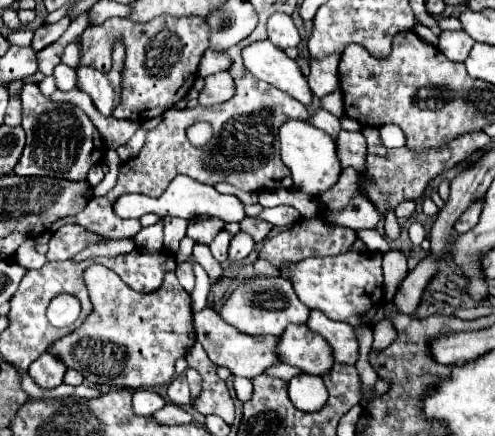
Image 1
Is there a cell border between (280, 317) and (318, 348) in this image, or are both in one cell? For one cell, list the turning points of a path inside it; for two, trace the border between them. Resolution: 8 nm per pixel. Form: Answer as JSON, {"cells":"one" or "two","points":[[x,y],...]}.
{"cells":"two","points":[[278,337],[281,337],[283,335],[285,328],[287,328],[289,324],[306,325]]}

